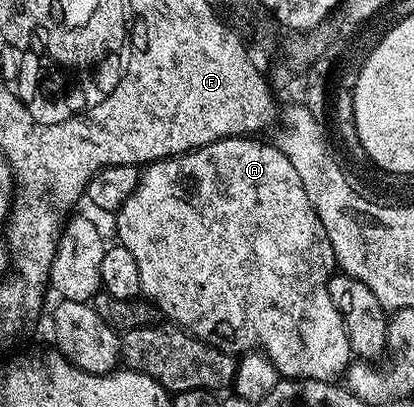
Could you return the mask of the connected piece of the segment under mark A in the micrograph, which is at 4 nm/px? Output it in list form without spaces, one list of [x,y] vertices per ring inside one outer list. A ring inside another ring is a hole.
[[[239,137],[236,139],[218,139],[194,151],[186,151],[182,155],[174,155],[171,159],[157,159],[141,172],[138,188],[124,201],[122,208],[116,212],[118,219],[117,242],[132,258],[140,269],[140,285],[142,295],[162,310],[163,316],[171,324],[202,339],[211,347],[231,353],[253,352],[257,349],[274,363],[279,376],[288,379],[315,379],[332,383],[345,376],[346,368],[352,362],[352,352],[348,333],[344,329],[342,314],[332,305],[332,297],[328,293],[328,281],[336,271],[336,260],[332,241],[328,241],[328,233],[324,233],[324,225],[320,217],[316,217],[316,209],[312,209],[312,201],[308,201],[308,193],[304,193],[304,185],[300,181],[292,161],[284,157],[284,153],[273,142],[261,143],[258,137]]]

